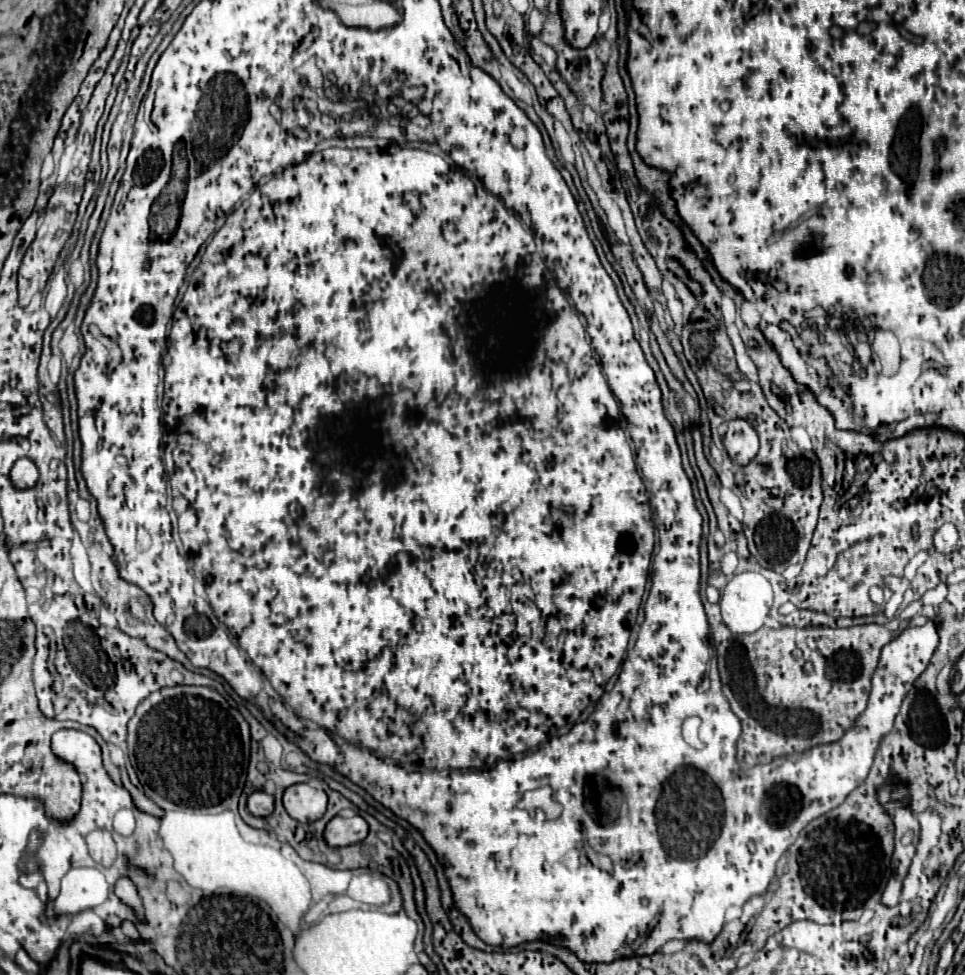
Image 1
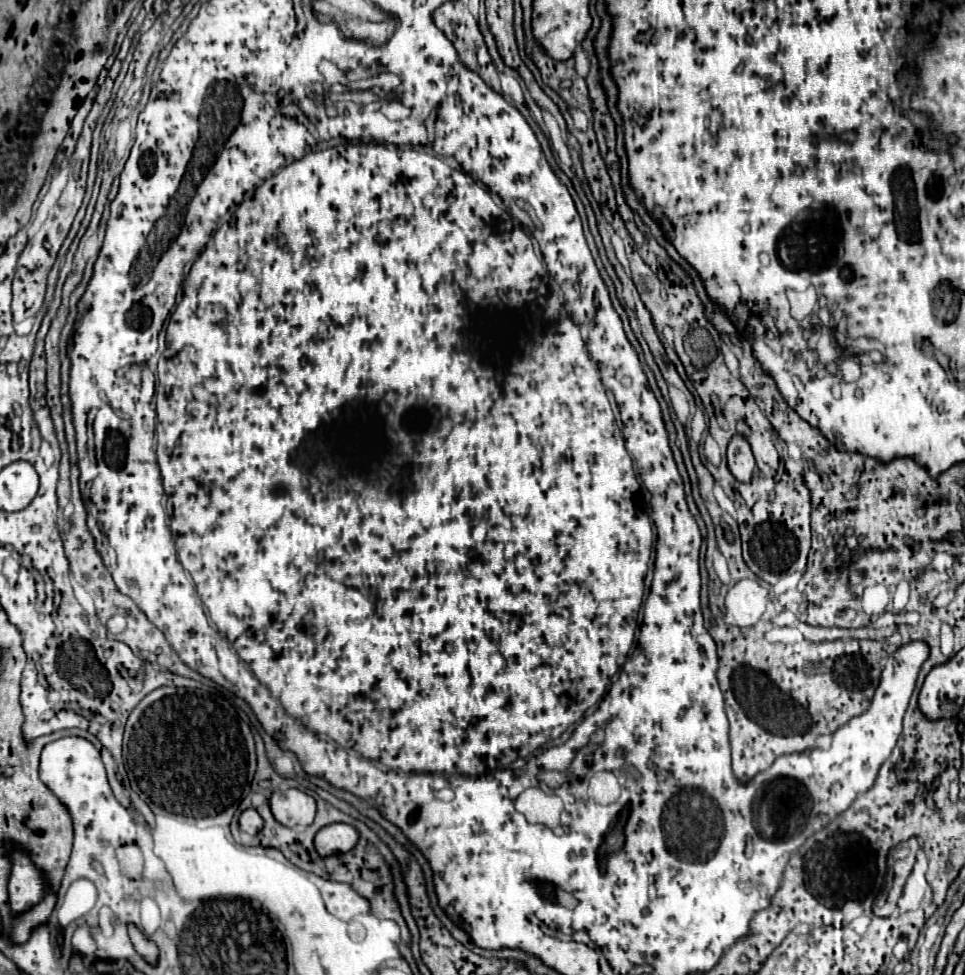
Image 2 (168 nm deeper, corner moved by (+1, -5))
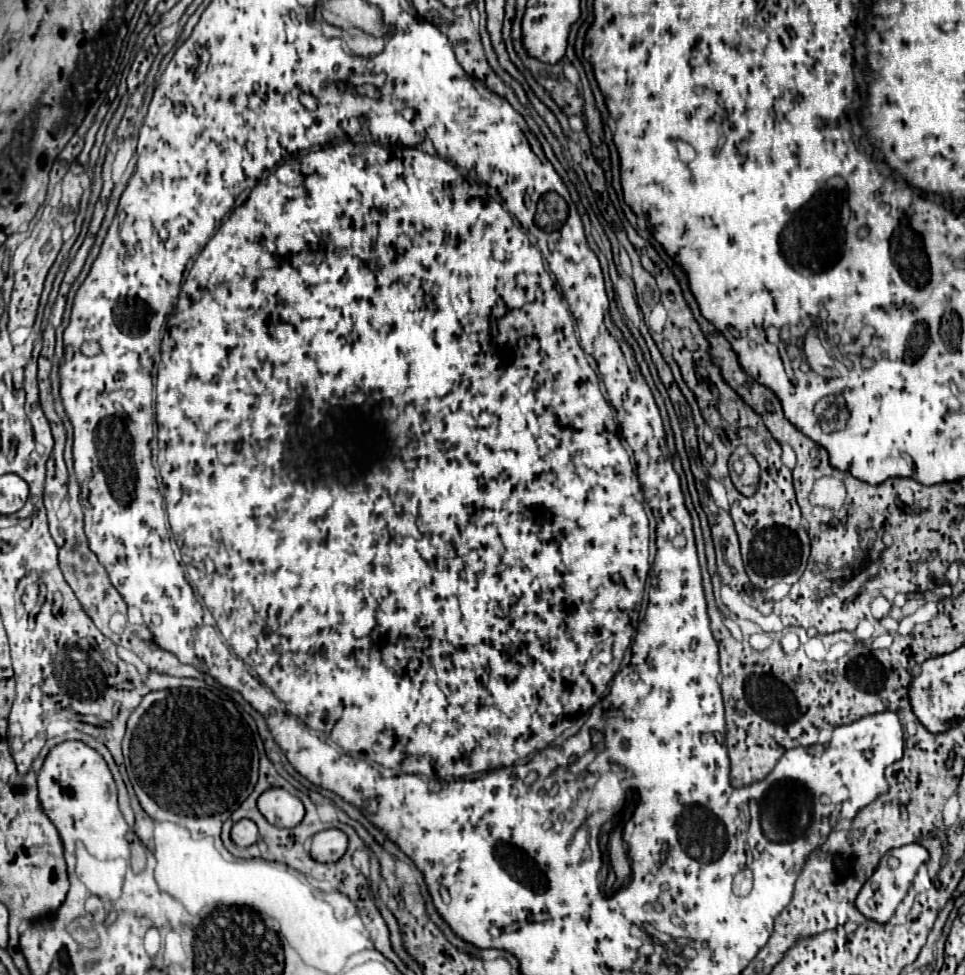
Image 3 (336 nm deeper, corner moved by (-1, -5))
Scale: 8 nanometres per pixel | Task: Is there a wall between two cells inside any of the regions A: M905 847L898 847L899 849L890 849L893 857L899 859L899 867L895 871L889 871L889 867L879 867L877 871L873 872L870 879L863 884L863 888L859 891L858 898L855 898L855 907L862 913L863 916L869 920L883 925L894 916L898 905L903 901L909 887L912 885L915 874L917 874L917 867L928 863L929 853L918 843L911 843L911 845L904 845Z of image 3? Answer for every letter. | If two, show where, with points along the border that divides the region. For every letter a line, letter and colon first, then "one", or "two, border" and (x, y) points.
A: one

